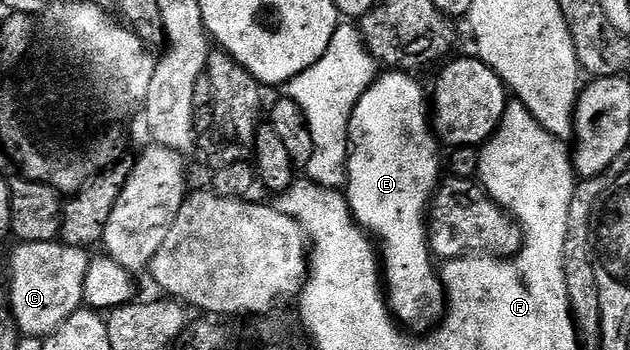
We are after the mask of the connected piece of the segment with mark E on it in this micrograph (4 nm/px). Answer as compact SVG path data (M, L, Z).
M383 71L362 95L360 102L356 102L346 127L348 155L344 195L350 204L355 224L380 245L380 260L384 265L384 292L395 321L407 329L429 329L435 322L441 321L446 310L446 289L442 286L442 277L432 259L426 238L428 205L438 190L443 175L441 172L444 172L444 160L438 157L440 144L432 131L428 92L422 89L417 78L417 75L409 72Z

